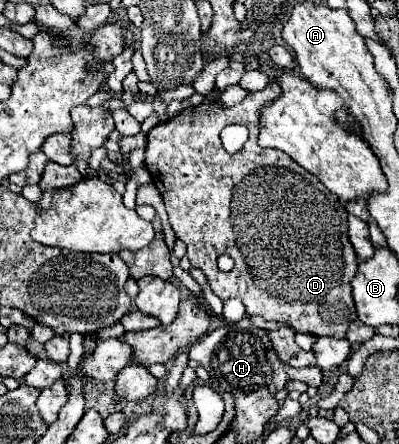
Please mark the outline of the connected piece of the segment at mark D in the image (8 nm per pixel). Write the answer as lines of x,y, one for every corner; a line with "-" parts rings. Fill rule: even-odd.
274,80
270,82
264,90
258,90
258,92
250,92
240,104
232,106
232,108
226,108
224,104
220,102
202,102
200,106
188,106
186,110
182,110
178,116
174,116
172,120
164,122
164,124
158,124
150,130
148,134
148,146
146,146
146,168
148,172
152,174
154,178
154,186
160,190
162,198
164,198
164,204
166,204
166,212
170,216
170,224
176,232
176,236
188,246
188,258
192,262
192,266
200,268
210,286
212,286
212,292
220,298
220,300
228,300
228,298
238,298
242,300
242,304
246,306
246,312
250,316
262,316
264,320
268,322
278,322
278,324
288,324
290,328
294,328
296,332
308,332
312,336
330,336
330,338
346,338
346,332
348,332
348,326
350,322
356,320
356,308
354,308
354,300
352,300
352,278
356,276
358,272
358,256
354,252
354,246
350,244
348,240
348,212
344,208
344,204
338,200
338,196
334,192
330,192
314,174
310,174
308,170
304,170
298,162
294,162
288,154
284,154
282,150
274,150
274,148
260,148
258,146
258,130
260,130
260,114
262,114
262,108
274,100
278,100
282,96
282,88
280,84
-
228,124
244,124
248,130
250,130
250,136
248,136
248,142
244,144
242,150
238,150
236,154
228,154
224,148
222,148
222,142
220,142
220,130
-
220,254
228,254
232,260
234,260
234,268
232,272
222,272
218,266
216,266
216,258

